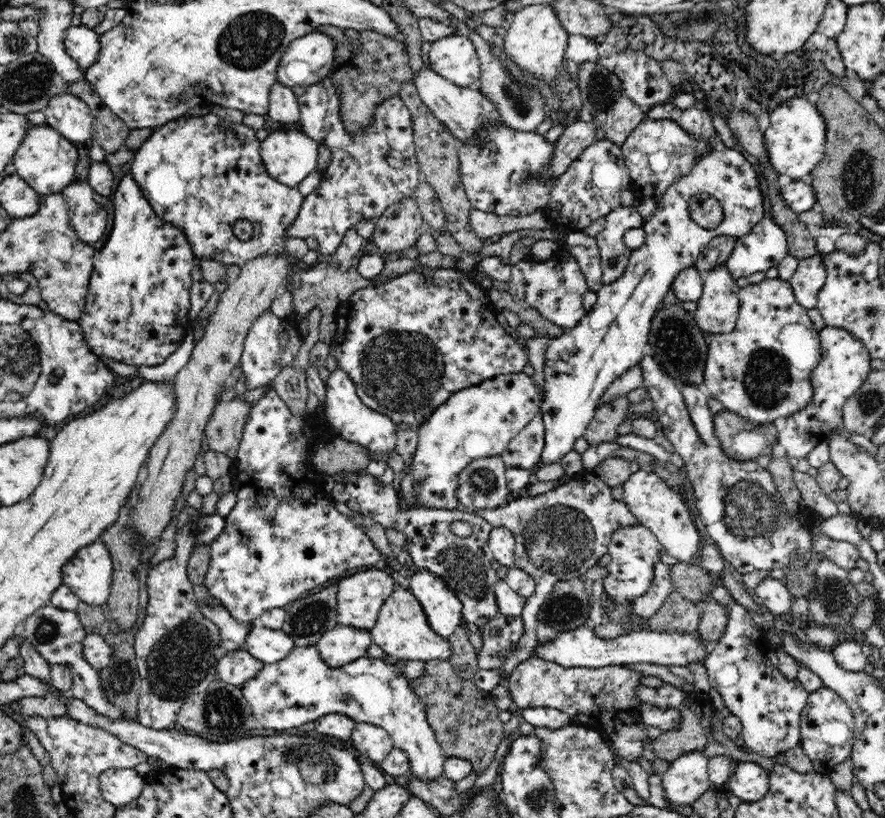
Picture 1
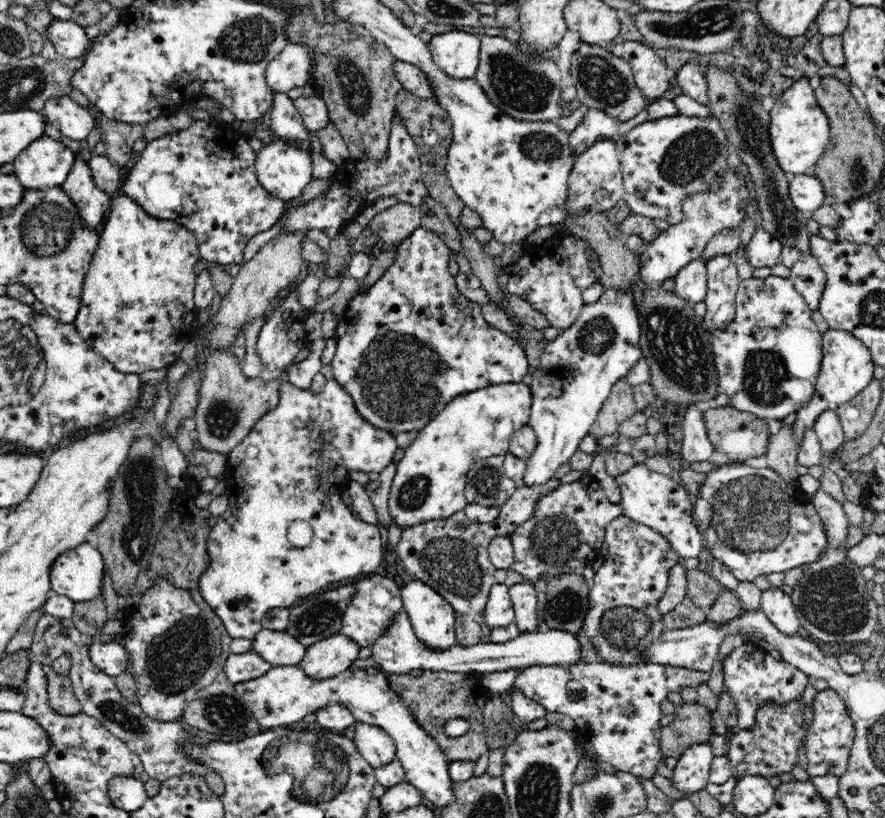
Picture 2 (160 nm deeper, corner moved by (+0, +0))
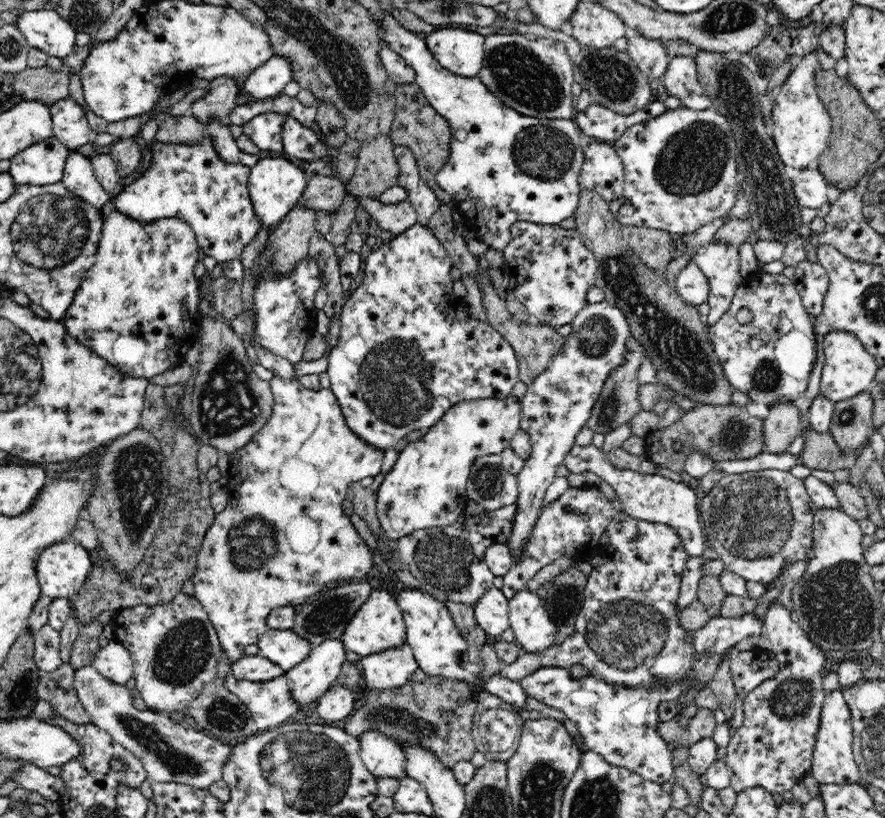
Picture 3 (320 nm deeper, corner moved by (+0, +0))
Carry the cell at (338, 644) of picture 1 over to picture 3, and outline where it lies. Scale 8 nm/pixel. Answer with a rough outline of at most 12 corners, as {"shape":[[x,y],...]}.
{"shape":[[340,639],[285,671],[299,712],[334,684],[346,659]]}

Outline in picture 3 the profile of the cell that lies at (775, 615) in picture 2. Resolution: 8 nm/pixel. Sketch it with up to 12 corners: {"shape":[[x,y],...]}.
{"shape":[[784,606],[763,620],[778,674],[742,704],[737,793],[810,772],[829,693],[822,650]]}

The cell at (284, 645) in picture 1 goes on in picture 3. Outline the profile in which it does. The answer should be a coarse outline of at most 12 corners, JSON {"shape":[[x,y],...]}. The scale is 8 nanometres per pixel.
{"shape":[[270,629],[258,655],[285,671],[314,648],[293,629]]}

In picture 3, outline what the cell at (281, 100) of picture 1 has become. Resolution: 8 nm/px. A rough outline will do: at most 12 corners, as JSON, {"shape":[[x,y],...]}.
{"shape":[[288,118],[282,128],[286,157],[303,166],[316,160],[314,130]]}

